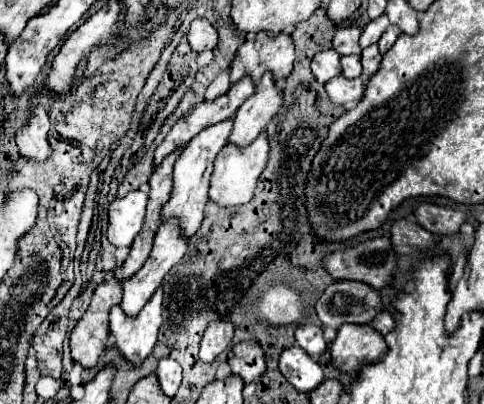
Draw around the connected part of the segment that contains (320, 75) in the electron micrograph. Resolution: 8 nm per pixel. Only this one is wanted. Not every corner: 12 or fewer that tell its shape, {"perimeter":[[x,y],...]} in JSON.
{"perimeter":[[336,50],[318,52],[312,74],[320,84],[342,74]]}

